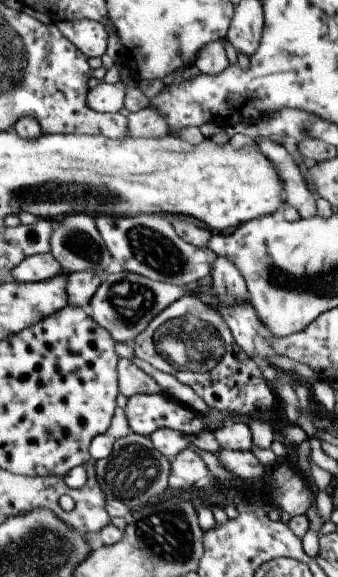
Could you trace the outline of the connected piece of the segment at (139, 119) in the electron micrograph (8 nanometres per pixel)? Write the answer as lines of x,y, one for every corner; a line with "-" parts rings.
148,106
138,112
130,112
128,131
131,138
161,138
169,134
170,123
166,123
156,107

